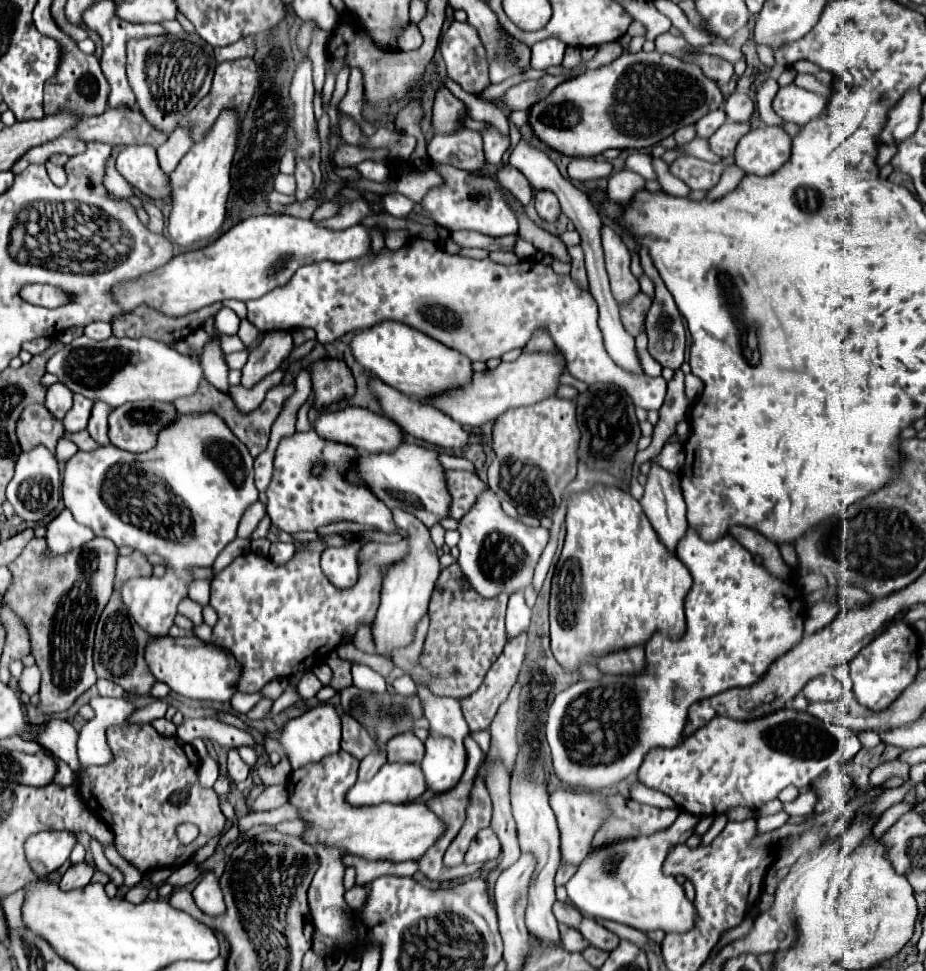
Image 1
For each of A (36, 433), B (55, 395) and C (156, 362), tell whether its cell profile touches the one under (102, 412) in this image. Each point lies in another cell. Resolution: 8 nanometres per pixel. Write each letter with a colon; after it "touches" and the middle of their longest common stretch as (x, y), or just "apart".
A: apart
B: apart
C: touches (105, 403)

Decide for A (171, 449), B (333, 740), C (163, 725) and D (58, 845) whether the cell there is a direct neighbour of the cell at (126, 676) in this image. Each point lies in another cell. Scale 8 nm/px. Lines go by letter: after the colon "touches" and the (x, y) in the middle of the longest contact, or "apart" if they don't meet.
A: touches (131, 615)
B: apart
C: apart
D: apart

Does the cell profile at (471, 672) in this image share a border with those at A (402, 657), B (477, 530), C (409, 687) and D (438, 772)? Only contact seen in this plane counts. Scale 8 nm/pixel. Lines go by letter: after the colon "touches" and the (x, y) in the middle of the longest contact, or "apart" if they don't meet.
A: touches (424, 643)
B: touches (474, 589)
C: apart
D: touches (449, 696)

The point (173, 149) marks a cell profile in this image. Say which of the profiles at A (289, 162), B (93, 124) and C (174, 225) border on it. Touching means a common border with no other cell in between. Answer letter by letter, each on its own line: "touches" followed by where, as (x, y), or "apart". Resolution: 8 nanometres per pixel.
A: apart
B: touches (163, 142)
C: touches (181, 158)

